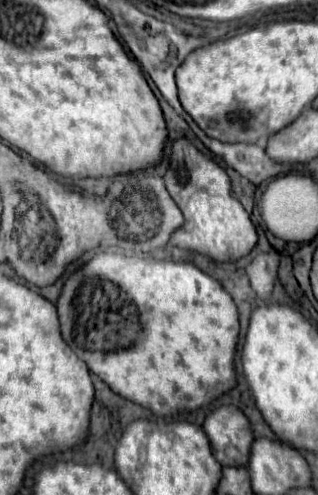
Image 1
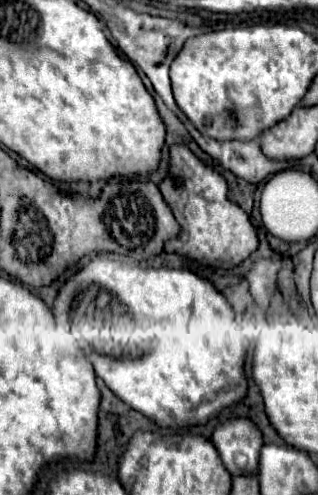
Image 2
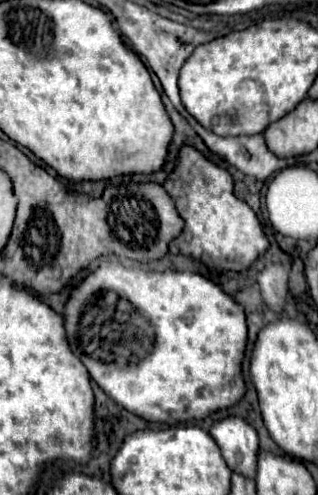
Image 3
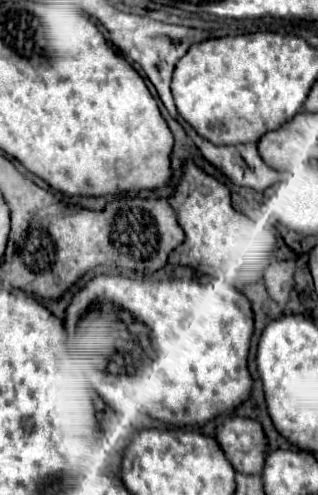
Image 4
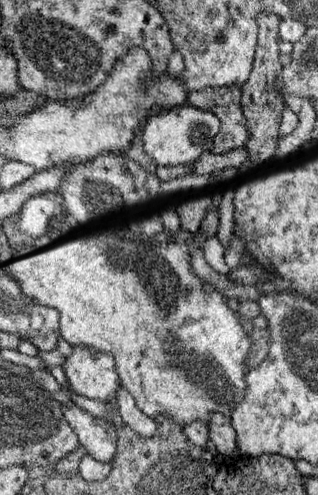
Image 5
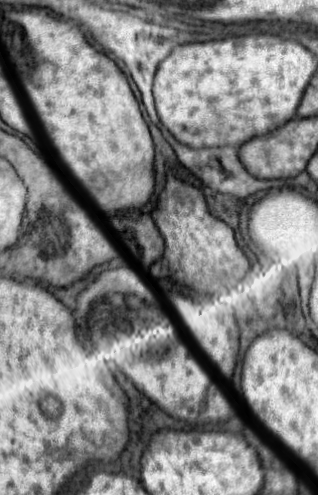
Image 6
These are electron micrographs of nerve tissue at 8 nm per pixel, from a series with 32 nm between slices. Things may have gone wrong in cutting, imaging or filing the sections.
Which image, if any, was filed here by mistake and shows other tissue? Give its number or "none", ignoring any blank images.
5

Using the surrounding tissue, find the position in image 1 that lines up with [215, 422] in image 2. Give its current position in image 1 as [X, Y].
[209, 413]

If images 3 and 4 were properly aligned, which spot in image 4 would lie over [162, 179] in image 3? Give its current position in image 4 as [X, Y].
[164, 191]

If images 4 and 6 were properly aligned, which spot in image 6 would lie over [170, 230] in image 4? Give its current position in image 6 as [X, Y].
[150, 240]

